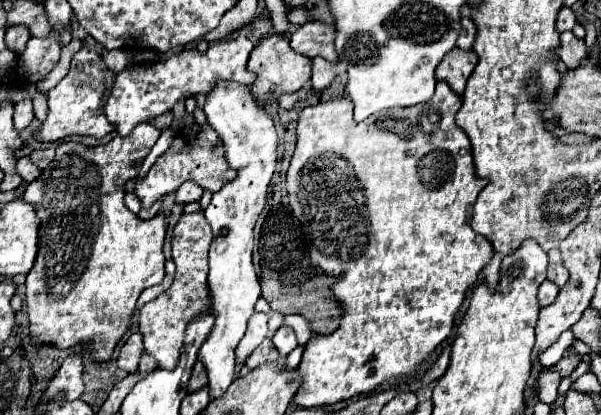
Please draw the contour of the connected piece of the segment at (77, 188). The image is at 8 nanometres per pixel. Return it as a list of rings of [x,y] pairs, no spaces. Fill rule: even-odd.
[[[145,122],[145,124],[139,124],[129,136],[115,136],[111,142],[107,144],[101,144],[101,146],[83,146],[83,144],[77,144],[77,142],[61,142],[57,146],[57,154],[55,154],[55,160],[43,170],[43,174],[39,176],[39,180],[31,182],[25,190],[25,198],[29,204],[35,206],[37,210],[37,216],[41,220],[41,232],[39,232],[39,254],[37,254],[37,260],[31,268],[31,272],[27,274],[27,282],[25,282],[25,288],[27,288],[27,294],[25,294],[25,302],[27,302],[27,312],[29,312],[29,320],[31,320],[31,326],[29,326],[29,336],[31,336],[31,344],[33,346],[41,346],[41,344],[53,344],[55,348],[73,348],[77,344],[87,344],[89,346],[89,352],[91,352],[91,358],[99,364],[105,364],[111,360],[111,354],[115,350],[115,346],[119,344],[119,340],[127,334],[127,330],[131,328],[131,320],[133,320],[133,312],[135,312],[135,304],[137,304],[137,298],[141,296],[141,292],[153,284],[161,284],[163,278],[165,278],[165,256],[163,256],[163,238],[165,238],[165,220],[163,216],[155,216],[151,220],[139,220],[125,204],[123,204],[123,196],[125,196],[125,182],[127,180],[133,180],[137,174],[139,174],[139,168],[145,160],[145,156],[151,152],[153,144],[157,142],[157,138],[161,136],[161,130],[157,130],[153,124]]]

